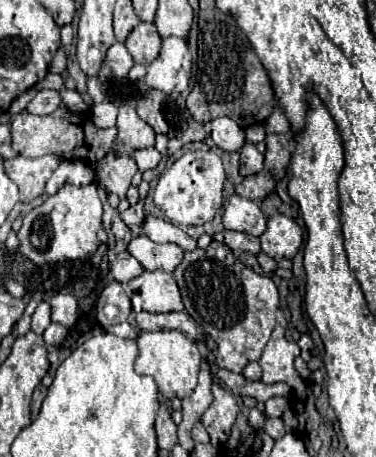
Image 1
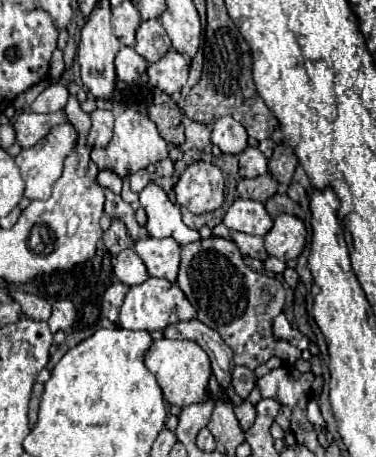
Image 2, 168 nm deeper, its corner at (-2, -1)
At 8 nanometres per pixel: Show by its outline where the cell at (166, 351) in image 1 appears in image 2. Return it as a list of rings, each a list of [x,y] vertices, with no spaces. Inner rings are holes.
[[[187,339],[155,341],[145,357],[145,365],[155,375],[157,383],[163,391],[163,399],[167,403],[177,405],[177,407],[187,407],[187,405],[203,403],[209,399],[211,361],[209,361],[207,353],[195,341],[187,341]]]

